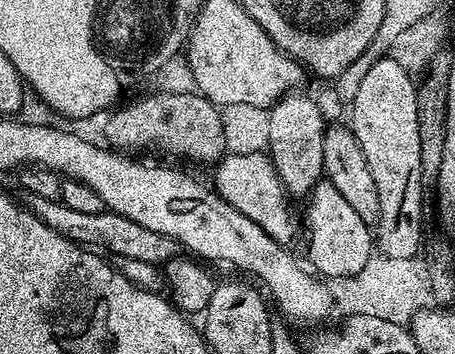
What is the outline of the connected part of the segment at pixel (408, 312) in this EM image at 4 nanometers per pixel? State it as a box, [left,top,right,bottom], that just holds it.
[328,254,434,324]

